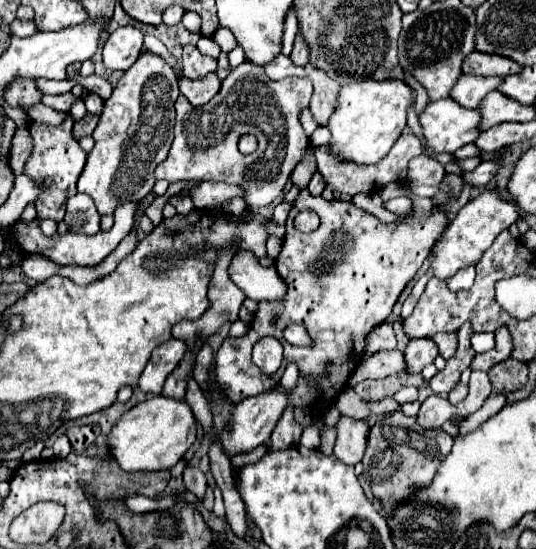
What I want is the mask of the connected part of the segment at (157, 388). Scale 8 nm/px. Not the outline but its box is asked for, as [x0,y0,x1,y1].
[139,339,187,395]

